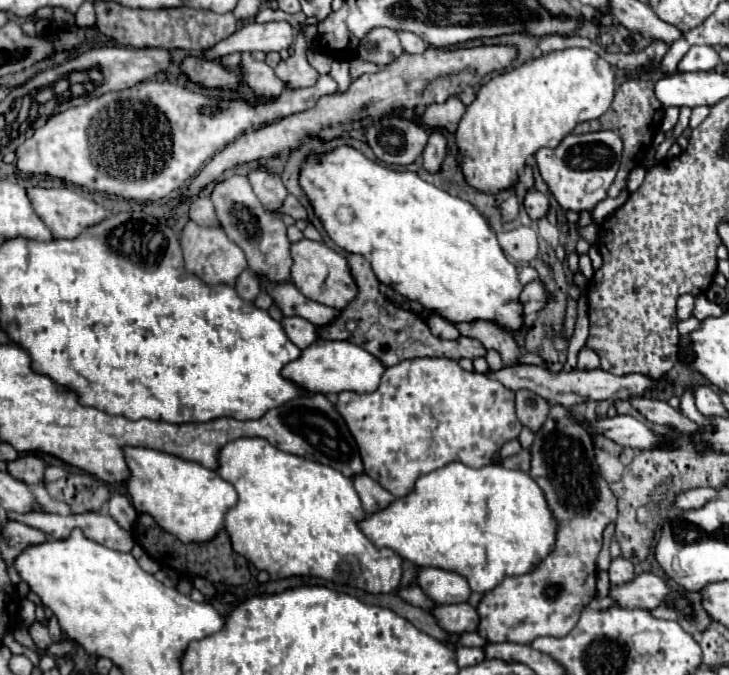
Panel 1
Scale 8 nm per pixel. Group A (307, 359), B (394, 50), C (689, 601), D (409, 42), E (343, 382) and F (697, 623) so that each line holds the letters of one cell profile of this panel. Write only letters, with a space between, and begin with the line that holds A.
A E
B
C F
D

